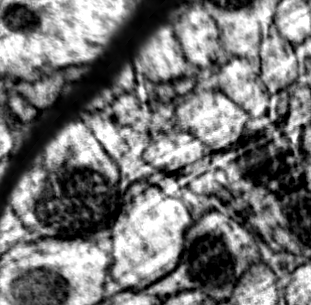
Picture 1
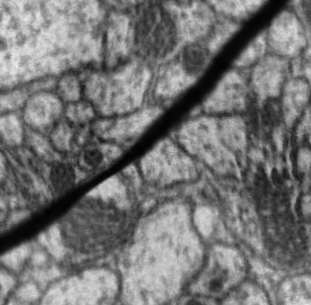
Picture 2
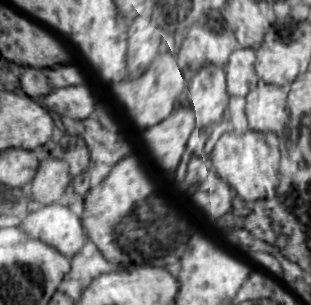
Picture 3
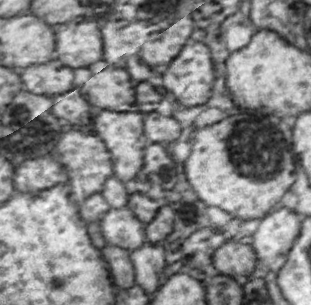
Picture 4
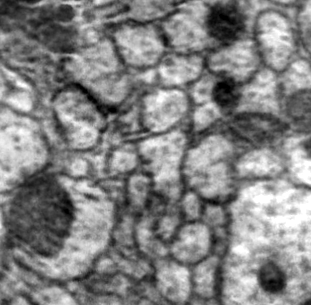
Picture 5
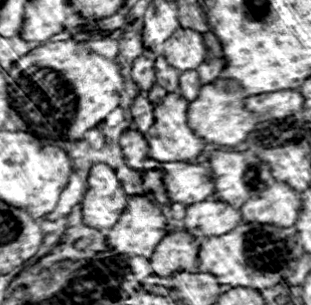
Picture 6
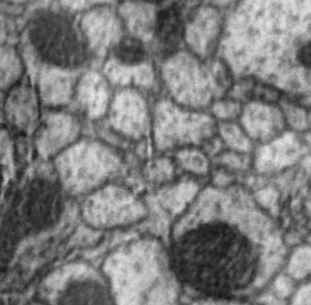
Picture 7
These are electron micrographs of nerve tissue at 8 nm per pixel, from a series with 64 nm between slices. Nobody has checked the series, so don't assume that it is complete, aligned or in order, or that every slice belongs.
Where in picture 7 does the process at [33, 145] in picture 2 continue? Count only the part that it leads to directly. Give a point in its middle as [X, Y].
[239, 163]

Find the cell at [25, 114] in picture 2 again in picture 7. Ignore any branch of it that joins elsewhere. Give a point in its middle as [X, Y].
[262, 122]

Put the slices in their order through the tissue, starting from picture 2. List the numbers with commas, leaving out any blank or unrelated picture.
2, 4, 3, 5, 6, 1, 7

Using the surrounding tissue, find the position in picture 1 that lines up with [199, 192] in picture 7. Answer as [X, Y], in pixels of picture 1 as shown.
[90, 130]

